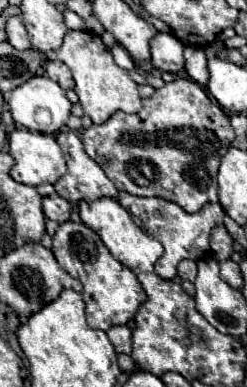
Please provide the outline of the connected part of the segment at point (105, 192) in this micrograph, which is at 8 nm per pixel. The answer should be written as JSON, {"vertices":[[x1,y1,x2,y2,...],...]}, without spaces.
{"vertices":[[61,131,55,137,67,161,67,173,53,185,55,193,69,203,101,197,111,197,119,201,119,191,107,179,103,169,93,159,89,159,79,135,75,131]]}

